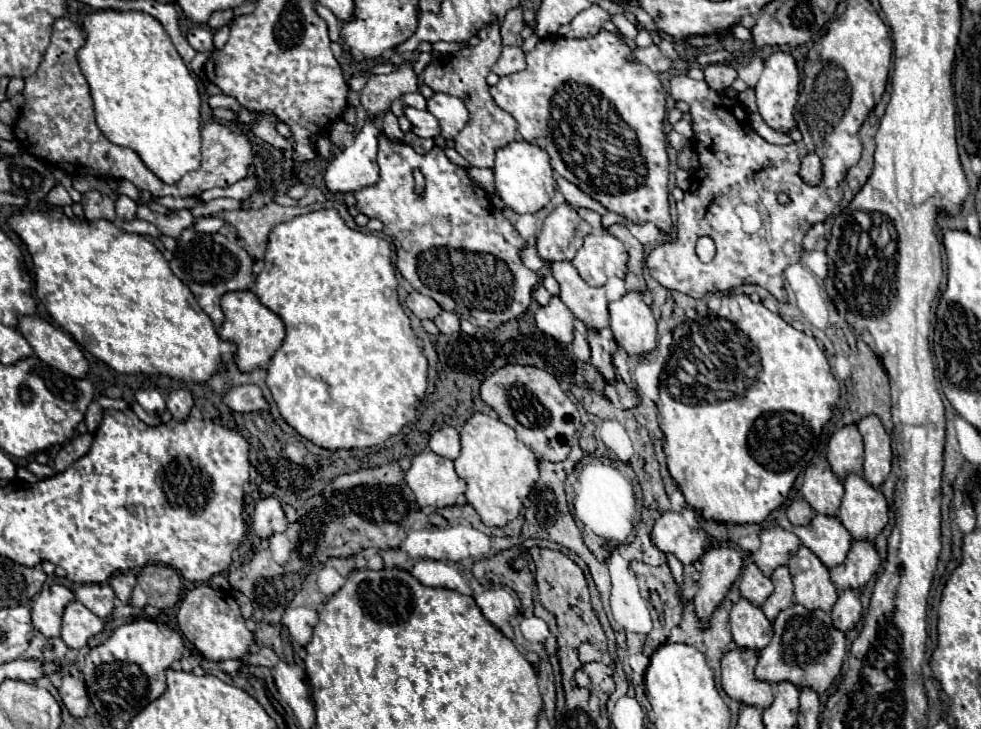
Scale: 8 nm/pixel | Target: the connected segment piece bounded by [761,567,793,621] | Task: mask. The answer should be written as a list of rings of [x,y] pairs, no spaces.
[[[779,567],[773,571],[771,581],[775,585],[775,591],[767,597],[767,601],[761,605],[765,617],[769,621],[775,621],[775,617],[793,605],[793,581],[789,577],[789,571],[785,567]]]

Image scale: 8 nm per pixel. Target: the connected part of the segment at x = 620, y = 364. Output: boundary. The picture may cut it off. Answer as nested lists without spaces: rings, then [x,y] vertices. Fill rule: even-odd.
[[[618,348],[617,351],[612,353],[613,364],[615,365],[617,373],[621,378],[629,384],[631,382],[630,368],[627,363],[628,355],[623,349]]]

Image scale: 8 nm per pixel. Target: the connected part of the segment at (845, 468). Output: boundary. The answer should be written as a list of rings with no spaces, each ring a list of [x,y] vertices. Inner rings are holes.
[[[847,425],[833,433],[827,447],[827,461],[831,471],[843,481],[851,473],[863,469],[863,441],[855,425]]]

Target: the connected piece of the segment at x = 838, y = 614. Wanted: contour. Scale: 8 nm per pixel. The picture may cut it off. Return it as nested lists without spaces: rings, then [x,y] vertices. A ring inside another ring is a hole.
[[[849,589],[839,595],[839,599],[831,611],[833,627],[847,633],[857,627],[857,623],[861,621],[861,613],[863,613],[863,609],[859,603],[859,595],[857,595],[857,591]]]

